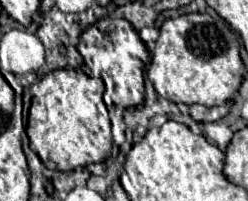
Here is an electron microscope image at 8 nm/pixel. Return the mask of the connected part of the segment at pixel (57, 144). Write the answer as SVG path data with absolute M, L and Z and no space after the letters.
M60 68L32 84L26 134L30 148L50 170L74 170L90 162L108 158L114 144L108 109L103 101L104 83L86 76L82 70Z

